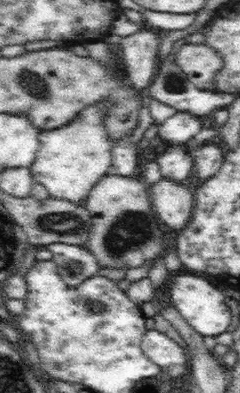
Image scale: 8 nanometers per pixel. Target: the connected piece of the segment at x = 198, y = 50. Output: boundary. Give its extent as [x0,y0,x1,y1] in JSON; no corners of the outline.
[175,44,224,92]

